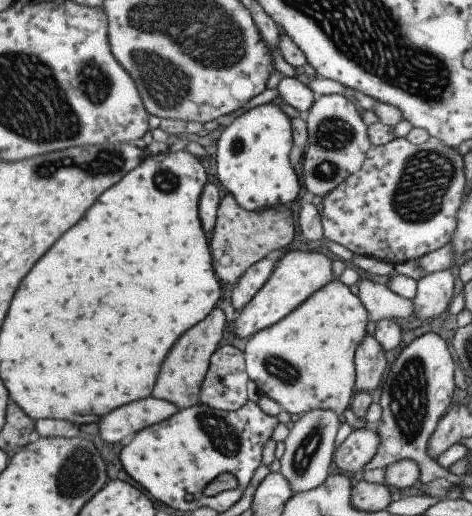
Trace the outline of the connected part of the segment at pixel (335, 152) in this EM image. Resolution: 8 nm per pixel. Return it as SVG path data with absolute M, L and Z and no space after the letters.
M339 93L319 95L307 111L307 144L303 150L301 176L303 186L315 196L324 197L347 176L357 172L371 147L366 130L368 129L353 103Z

